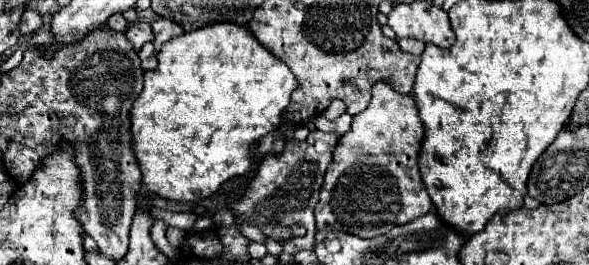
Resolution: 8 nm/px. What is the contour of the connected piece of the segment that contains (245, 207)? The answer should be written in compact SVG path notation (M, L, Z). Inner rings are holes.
M310 132L310 140L298 142L288 140L286 148L276 154L270 152L266 160L260 162L256 176L248 184L248 190L244 196L236 202L232 202L228 208L236 218L242 218L244 224L252 226L266 226L266 224L280 224L280 226L304 226L310 234L310 240L314 240L316 232L316 220L314 220L314 208L318 204L318 192L324 182L324 172L332 162L334 148L338 146L340 136L336 132Z

